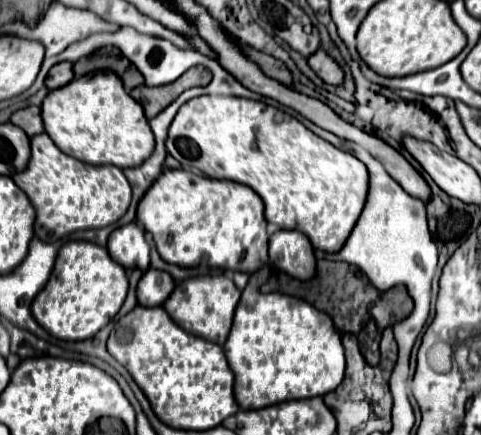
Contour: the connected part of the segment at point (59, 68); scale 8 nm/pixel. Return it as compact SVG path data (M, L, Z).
M59 63L53 67L53 71L49 71L47 75L47 85L49 89L55 89L55 87L61 87L65 83L69 83L73 79L73 69L71 69L71 63Z

